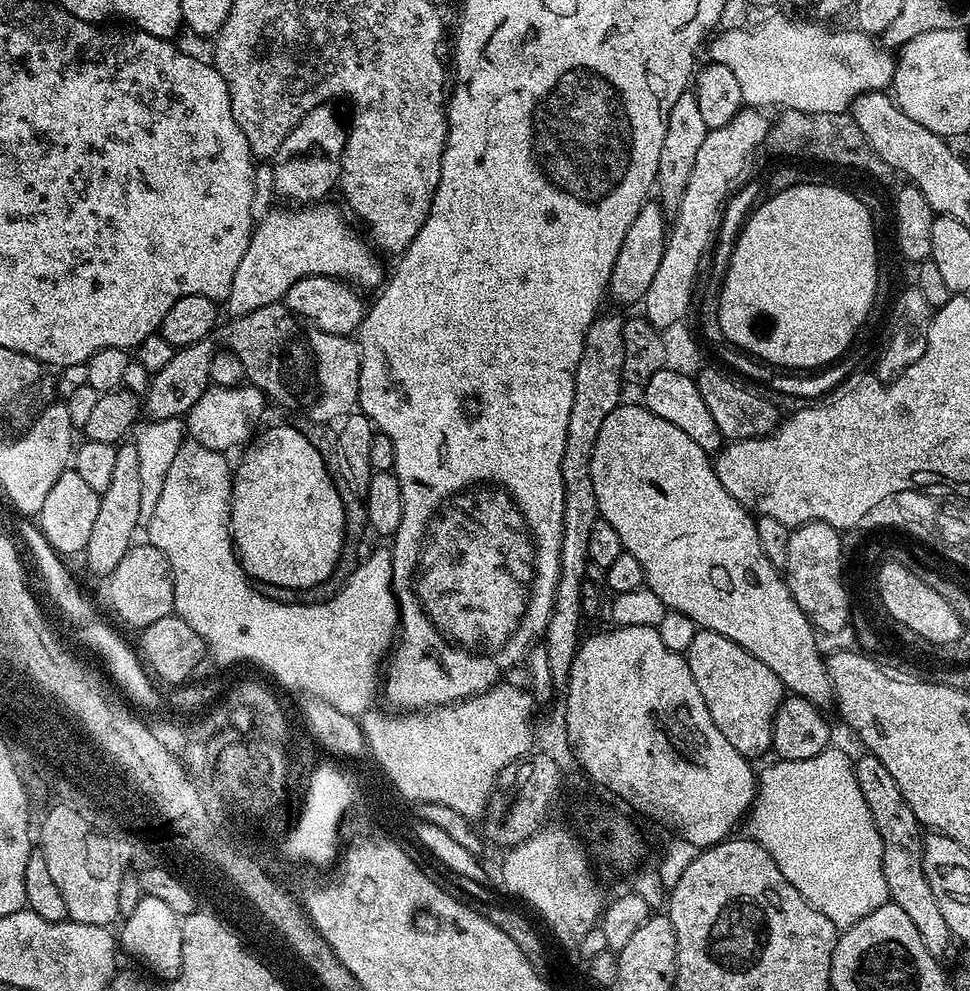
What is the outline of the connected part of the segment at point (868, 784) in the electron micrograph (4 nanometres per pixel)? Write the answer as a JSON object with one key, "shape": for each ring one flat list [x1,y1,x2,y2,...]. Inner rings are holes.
{"shape":[[870,754,856,756,856,777,858,790,862,790,862,798,866,798,866,806,874,818,874,826,882,842,882,874,886,878,886,886,891,903,902,906,902,911,910,917,910,922,922,934,922,942,926,942,926,950,938,958,944,958,948,947,954,944,954,937,946,926,946,918,942,918,942,910,938,910,938,898,934,898,934,890,930,890,930,882,926,882,926,870,922,866,924,853,924,837,922,826,910,810,906,798,902,798,902,790,898,790,898,782]]}

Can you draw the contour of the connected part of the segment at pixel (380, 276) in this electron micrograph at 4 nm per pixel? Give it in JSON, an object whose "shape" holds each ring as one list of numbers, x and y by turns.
{"shape":[[328,203,280,206,284,208,266,213,261,220,259,217,252,230,250,246,246,246,246,255,234,274,234,282,230,282,226,301,229,317,244,316,262,306,281,303,290,286,307,276,329,276,360,290,376,290,385,283,386,271,379,260,381,257,359,231,356,233,344,221,345,213]]}

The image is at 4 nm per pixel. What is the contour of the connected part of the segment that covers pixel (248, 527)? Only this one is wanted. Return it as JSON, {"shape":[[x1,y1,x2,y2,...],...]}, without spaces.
{"shape":[[280,424,277,428,268,428,264,433,262,432,251,441,251,444,253,443,252,449,241,458,240,465,238,463,235,465,232,477,231,530,236,554,240,558,240,565,244,567,244,571,248,573,253,581,259,582,261,585,273,584,276,588,316,588,323,580,331,578,332,571,335,570,336,563,340,560,340,551,344,548,346,533,344,530,342,498,336,489,336,482,333,473,330,471,329,461,328,464,324,461,323,454,312,445,312,440,306,433,299,432,298,429,291,428,288,424]]}

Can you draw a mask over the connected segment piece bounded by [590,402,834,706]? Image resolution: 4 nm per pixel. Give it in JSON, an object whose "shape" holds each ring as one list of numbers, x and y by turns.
{"shape":[[624,402,606,417,606,422,602,422,602,430,598,430,598,442,594,442,594,454,590,458,590,478,594,482,594,498,598,502,600,516,606,522,610,522,610,526,614,526,618,538,622,538,625,552,629,552,641,564,644,571,644,584,651,592,658,594,658,598,662,598,665,609,686,614,700,628,709,628,712,632,730,638,730,642,738,642,738,646,742,646,742,650,754,654,754,658,758,658,758,662,770,666,770,670,774,670,774,674,778,674,778,678,791,695,801,696,809,700,811,704,821,706,833,703,834,693,826,656,820,651,816,629,806,618,806,614,802,614,798,602,794,602,788,589,787,579,772,565,770,558,766,558,766,554,762,554,753,513,743,508,732,497,730,490,726,490,726,486,722,486,722,482,718,482,713,457,704,452,702,446,697,446,685,432,678,430,678,426,666,422,666,418,658,418,658,414,654,414,649,408,644,407,643,403,628,404,628,402]]}

